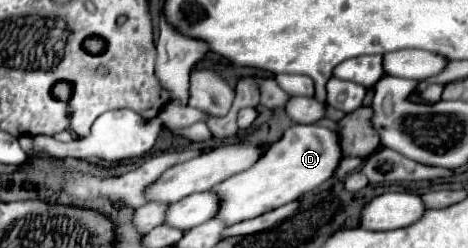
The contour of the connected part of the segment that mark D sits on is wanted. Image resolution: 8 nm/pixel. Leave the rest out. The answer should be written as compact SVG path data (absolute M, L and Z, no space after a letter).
M292 125L276 143L268 147L266 155L254 167L232 175L212 189L222 199L218 219L234 225L238 221L258 217L266 211L296 201L300 195L310 193L324 181L328 181L334 175L340 159L342 147L340 137L334 129L326 129L320 125Z

